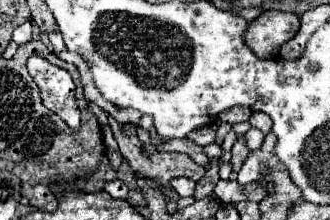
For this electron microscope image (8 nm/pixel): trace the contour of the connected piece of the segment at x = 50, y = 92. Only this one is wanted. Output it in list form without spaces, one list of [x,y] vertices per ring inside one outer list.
[[[31,56],[27,70],[41,90],[43,104],[55,112],[69,128],[77,128],[81,122],[79,108],[75,102],[75,84],[67,70],[49,64],[45,58]]]

